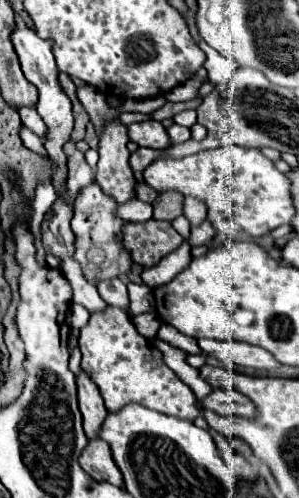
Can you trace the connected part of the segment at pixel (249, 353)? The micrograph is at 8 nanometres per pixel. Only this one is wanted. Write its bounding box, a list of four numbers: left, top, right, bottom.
[199,339,277,369]

